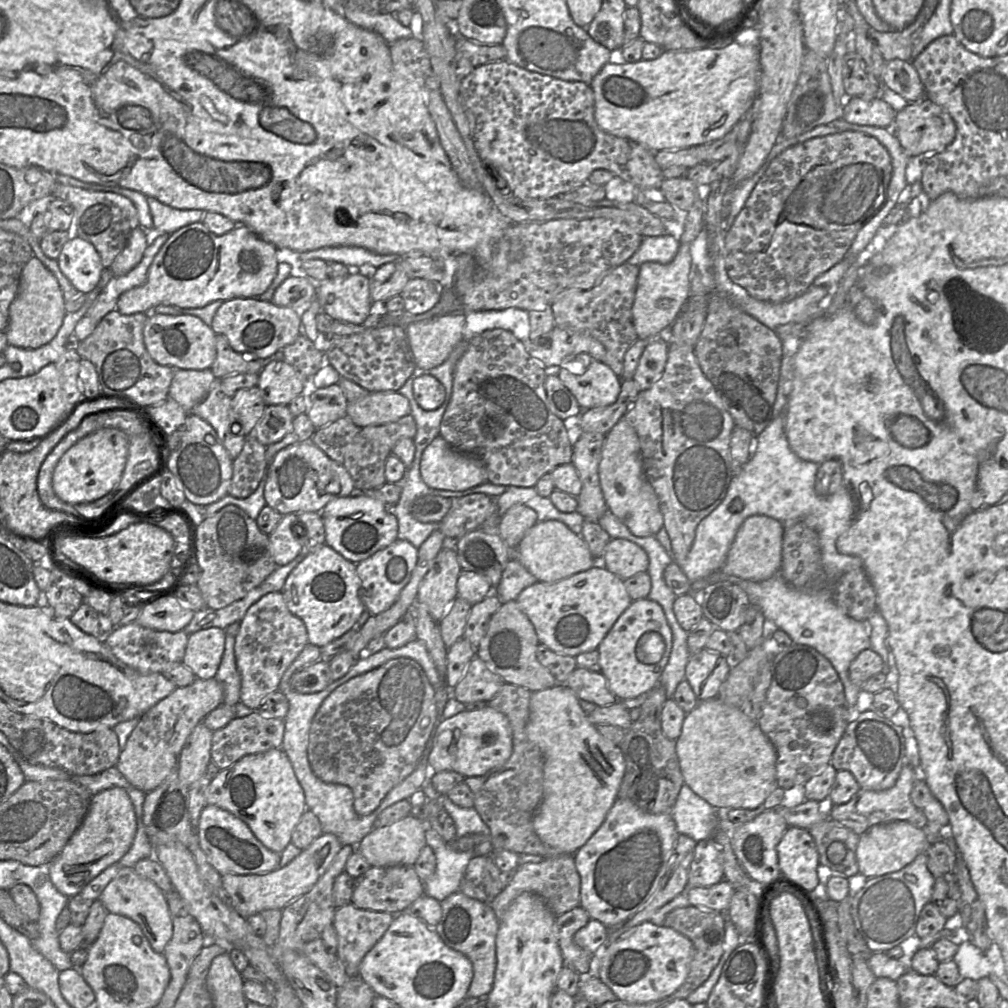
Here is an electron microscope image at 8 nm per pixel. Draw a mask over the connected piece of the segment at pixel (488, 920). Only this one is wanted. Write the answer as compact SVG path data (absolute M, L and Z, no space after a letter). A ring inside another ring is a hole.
M457 891L441 902L442 917L435 927L437 933L452 949L466 955L473 965L473 978L467 997L486 998L493 988L496 972L496 936L499 919L490 903L470 898Z

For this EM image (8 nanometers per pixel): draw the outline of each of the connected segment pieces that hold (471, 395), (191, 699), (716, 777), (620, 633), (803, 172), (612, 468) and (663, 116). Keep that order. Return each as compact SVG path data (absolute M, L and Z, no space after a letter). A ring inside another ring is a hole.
M494 329L486 330L474 336L468 342L468 348L456 363L453 373L452 394L446 411L442 417L439 435L457 452L480 458L486 467L488 481L496 485L535 487L537 481L545 474L551 473L556 467L572 462L573 435L578 429L577 418L561 420L550 410L544 387L545 370L538 361L530 356L526 347L511 332Z
M215 678L195 679L186 687L177 687L140 717L116 768L138 790L148 793L156 789L177 768L180 753L193 729L223 701L223 686Z
M718 697L698 701L696 707L685 715L681 733L675 740L675 746L684 783L695 794L697 794L711 806L718 809L719 812L725 812L725 810L730 808L755 809L765 801L765 799L776 787L778 787L776 784L776 752L769 739L761 730L758 721L748 717L740 707L730 706L724 703Z
M649 598L632 600L600 642L598 665L618 700L649 693L659 684L672 647L672 632L662 607Z
M844 131L807 140L791 146L775 157L759 180L744 207L736 217L724 241L725 266L729 278L744 288L753 298L772 303L783 303L806 292L822 273L846 257L858 231L883 207L892 176L892 161L887 149L875 138L860 132Z
M624 416L605 435L598 474L608 510L635 536L655 536L663 527L663 515L643 469L638 436Z
M734 40L723 48L663 51L663 53L654 60L640 60L634 63L625 63L615 57L614 61L610 61L602 67L599 73L593 78L590 86L595 97L595 120L603 131L617 137L630 139L645 146L653 152L658 152L661 150L673 150L699 146L721 139L751 110L758 93L759 81L759 45L743 46Z

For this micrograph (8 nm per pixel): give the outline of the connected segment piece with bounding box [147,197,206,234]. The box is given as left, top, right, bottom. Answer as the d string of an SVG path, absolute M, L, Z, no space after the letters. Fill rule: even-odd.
M147 197L148 206L153 220L153 228L171 234L183 226L199 222L206 212L197 209L176 209L156 198Z

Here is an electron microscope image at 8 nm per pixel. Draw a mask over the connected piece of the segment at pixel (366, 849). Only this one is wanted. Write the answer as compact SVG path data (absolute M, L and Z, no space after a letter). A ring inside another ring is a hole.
M411 814L391 825L372 829L356 850L370 866L413 866L422 848L427 845L427 821Z

